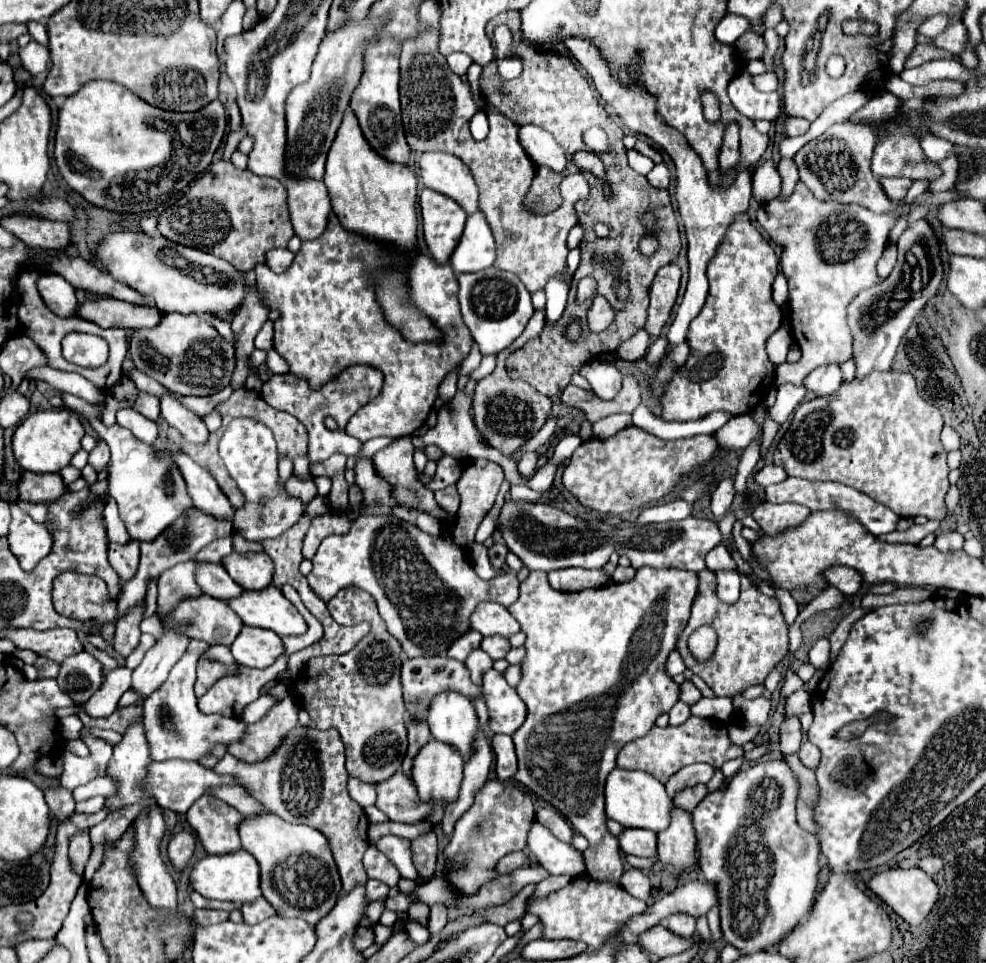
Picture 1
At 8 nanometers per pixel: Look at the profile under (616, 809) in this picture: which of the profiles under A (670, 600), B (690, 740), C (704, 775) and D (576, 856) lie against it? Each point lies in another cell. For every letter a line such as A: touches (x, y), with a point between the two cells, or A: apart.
A: touches (604, 793)
B: touches (642, 772)
C: touches (667, 792)
D: apart

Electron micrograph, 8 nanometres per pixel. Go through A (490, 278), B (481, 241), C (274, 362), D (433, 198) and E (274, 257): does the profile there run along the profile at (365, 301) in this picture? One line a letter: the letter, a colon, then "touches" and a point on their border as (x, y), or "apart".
A: touches (460, 310)
B: touches (452, 268)
C: touches (283, 358)
D: touches (437, 262)
E: touches (282, 271)

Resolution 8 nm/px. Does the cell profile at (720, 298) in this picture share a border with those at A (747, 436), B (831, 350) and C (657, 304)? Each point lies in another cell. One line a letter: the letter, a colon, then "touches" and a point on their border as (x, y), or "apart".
A: touches (741, 412)
B: touches (774, 376)
C: apart

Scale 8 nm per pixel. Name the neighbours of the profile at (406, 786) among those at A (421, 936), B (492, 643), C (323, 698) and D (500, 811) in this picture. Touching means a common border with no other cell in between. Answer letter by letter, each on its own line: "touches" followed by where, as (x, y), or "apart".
A: apart
B: apart
C: touches (388, 777)
D: apart

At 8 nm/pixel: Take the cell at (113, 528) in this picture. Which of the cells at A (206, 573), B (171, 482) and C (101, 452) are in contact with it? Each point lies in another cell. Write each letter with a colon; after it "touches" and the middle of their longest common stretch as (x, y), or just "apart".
A: apart
B: touches (120, 516)
C: apart

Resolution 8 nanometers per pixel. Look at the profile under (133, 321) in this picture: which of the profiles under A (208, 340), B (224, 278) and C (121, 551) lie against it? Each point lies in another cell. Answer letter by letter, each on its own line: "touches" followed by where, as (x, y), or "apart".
A: touches (148, 328)
B: touches (157, 307)
C: apart

